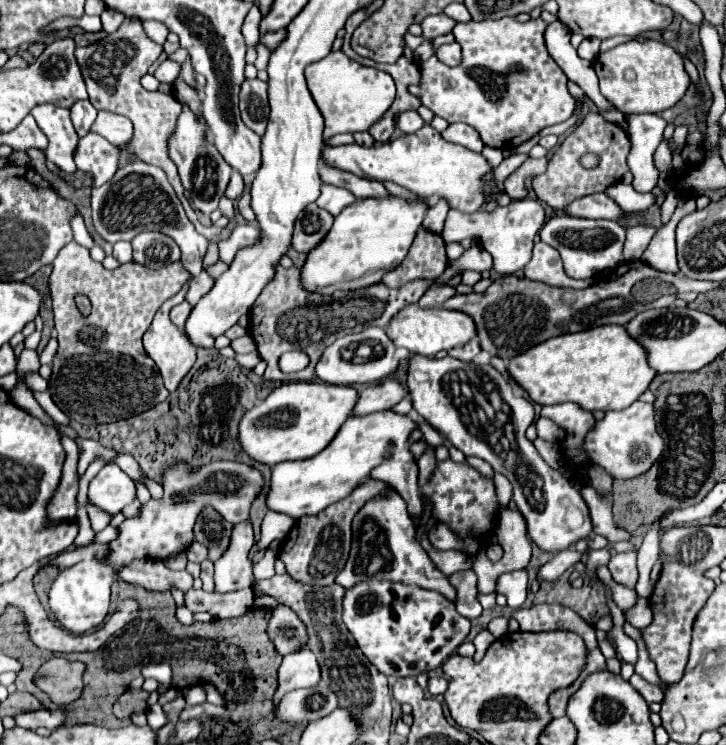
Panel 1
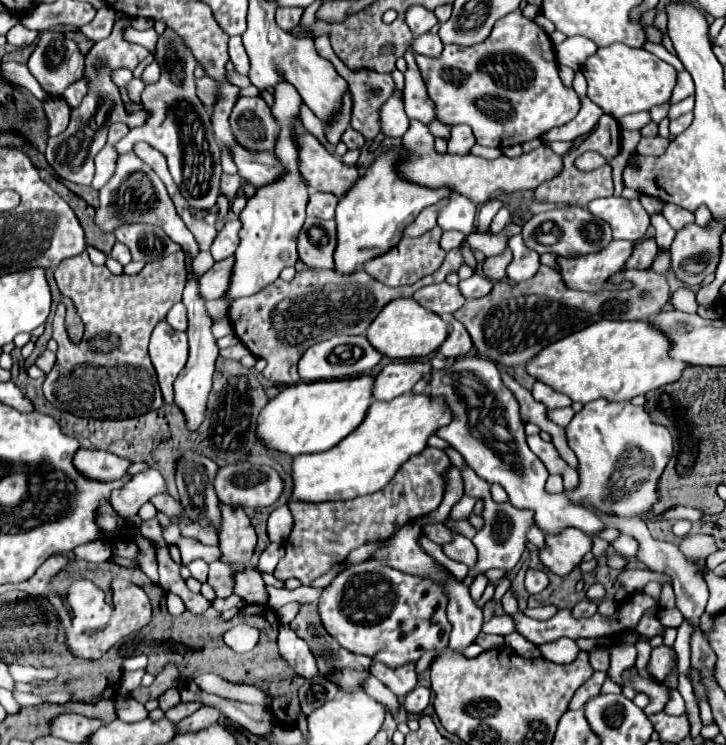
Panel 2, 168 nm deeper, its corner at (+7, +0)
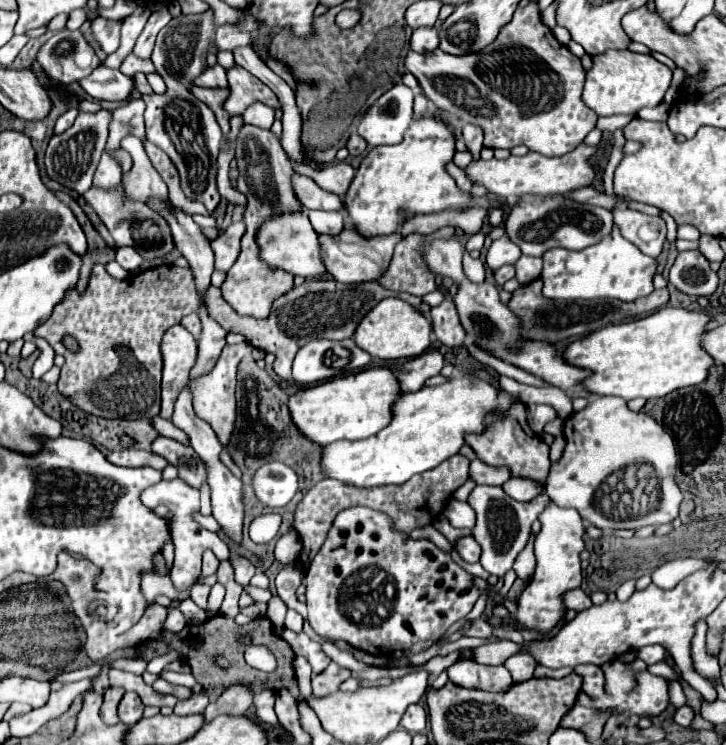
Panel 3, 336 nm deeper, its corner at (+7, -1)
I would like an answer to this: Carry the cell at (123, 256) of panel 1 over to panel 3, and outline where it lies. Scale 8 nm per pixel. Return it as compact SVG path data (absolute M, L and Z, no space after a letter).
M121 247L121 249L117 251L115 261L117 261L123 269L127 269L127 271L133 273L133 271L137 271L137 269L141 267L143 257L141 257L133 247Z

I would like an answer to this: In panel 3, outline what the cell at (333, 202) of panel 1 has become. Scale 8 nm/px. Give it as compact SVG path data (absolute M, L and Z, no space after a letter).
M309 211L309 221L317 233L325 233L329 237L337 237L347 227L345 215L341 215L341 213Z

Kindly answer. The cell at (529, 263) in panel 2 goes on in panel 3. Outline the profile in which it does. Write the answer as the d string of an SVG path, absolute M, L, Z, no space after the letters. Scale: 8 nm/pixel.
M503 265L503 267L499 267L497 271L495 271L495 281L497 281L497 285L503 285L505 281L509 281L509 279L513 279L515 277L515 267L513 265Z

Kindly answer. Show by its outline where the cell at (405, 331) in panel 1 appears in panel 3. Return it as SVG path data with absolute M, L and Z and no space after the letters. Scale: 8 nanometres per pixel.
M389 297L379 301L357 325L355 333L353 333L353 341L365 349L371 357L379 357L385 361L391 359L411 359L417 357L421 353L425 353L431 345L431 329L429 329L429 319L425 315L421 315L415 307L411 307L409 303L397 299L397 297Z

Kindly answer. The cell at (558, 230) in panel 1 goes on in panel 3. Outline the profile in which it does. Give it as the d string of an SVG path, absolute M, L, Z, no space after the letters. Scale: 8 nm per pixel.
M521 195L503 223L505 235L521 249L523 255L533 257L541 257L553 247L565 247L573 251L585 249L605 237L611 231L611 225L613 215L607 209L577 203L569 195Z

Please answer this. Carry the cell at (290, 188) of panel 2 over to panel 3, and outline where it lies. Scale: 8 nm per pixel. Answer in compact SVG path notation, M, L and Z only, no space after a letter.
M285 213L271 217L257 233L257 243L261 245L261 259L277 269L285 269L293 275L301 277L321 277L327 273L323 265L323 249L319 243L319 235L309 225L305 213Z

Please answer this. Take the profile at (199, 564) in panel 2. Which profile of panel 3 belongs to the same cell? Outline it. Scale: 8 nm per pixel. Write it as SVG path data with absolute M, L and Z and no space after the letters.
M207 549L205 553L203 553L203 577L207 577L207 575L213 575L215 571L217 571L217 567L219 567L219 559L213 555L213 551L211 549Z

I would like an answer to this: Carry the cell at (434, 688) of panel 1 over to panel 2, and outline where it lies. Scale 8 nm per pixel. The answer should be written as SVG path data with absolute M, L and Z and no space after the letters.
M417 686L413 692L407 694L403 706L405 706L405 710L407 710L409 714L417 714L417 716L419 716L419 714L425 712L429 700L431 700L431 688L427 688L427 686Z

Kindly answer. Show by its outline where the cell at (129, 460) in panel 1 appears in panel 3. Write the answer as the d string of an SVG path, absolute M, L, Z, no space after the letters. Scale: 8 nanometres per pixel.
M195 513L193 517L203 528L211 532L217 532L221 529L212 515L204 516L201 513Z

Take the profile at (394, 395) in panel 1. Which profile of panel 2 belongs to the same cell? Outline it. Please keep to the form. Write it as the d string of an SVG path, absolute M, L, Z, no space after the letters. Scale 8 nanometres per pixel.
M421 362L387 364L373 382L373 400L393 400L411 392L411 388L431 372L431 366Z

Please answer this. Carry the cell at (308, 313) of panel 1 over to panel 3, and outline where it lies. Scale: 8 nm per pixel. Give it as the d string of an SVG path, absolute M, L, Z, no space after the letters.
M307 279L303 285L293 287L285 297L279 297L273 303L273 313L265 321L257 321L253 317L241 317L233 313L233 309L229 309L229 303L225 303L225 299L221 297L221 289L213 285L209 285L205 291L205 307L209 317L213 317L225 331L241 333L253 347L265 349L267 353L275 353L277 355L275 373L281 379L291 379L291 363L295 359L297 349L301 349L301 345L321 337L333 341L351 337L357 327L357 321L361 321L361 317L369 309L373 309L373 305L377 305L381 299L391 295L397 295L399 299L407 301L413 307L421 305L419 297L413 297L409 293L391 293L389 289L385 289L375 281L361 283L361 285L341 285L339 281L329 281L329 279Z

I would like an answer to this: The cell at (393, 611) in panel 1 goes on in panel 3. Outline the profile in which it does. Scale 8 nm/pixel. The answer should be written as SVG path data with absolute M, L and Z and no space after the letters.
M349 507L341 511L321 549L313 557L305 579L309 625L321 637L347 641L349 645L383 657L411 657L437 643L453 623L463 619L479 599L481 591L463 567L451 555L429 539L411 539L409 533L393 527L393 521L369 507Z

